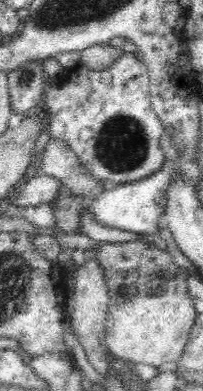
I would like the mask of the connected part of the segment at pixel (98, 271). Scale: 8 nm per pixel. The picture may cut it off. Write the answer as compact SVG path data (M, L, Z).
M98 259L86 261L78 271L76 287L70 293L70 309L68 309L68 319L72 321L74 333L80 341L80 345L84 345L86 351L104 345L106 321L110 317L108 311L110 311L110 293L108 293L108 285L106 285L106 279L104 279L104 267Z

